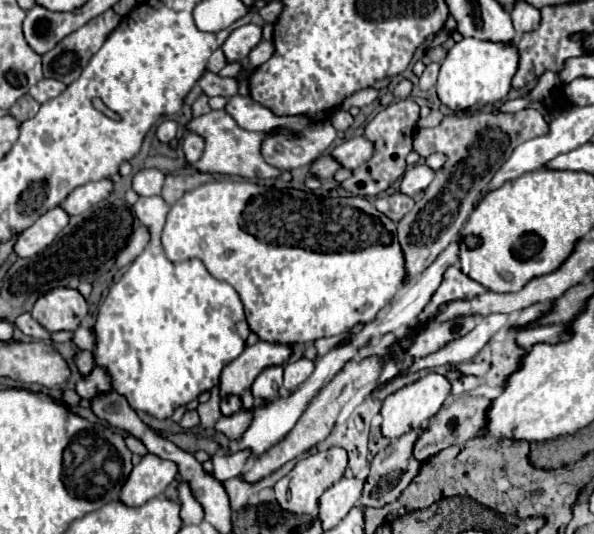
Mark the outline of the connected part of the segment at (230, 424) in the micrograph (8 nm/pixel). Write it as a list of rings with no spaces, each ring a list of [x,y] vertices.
[[[240,411],[240,413],[234,413],[230,417],[220,417],[214,425],[216,431],[224,433],[226,437],[230,439],[238,439],[240,433],[244,433],[244,429],[248,427],[248,421],[252,419],[252,413],[250,411]]]

